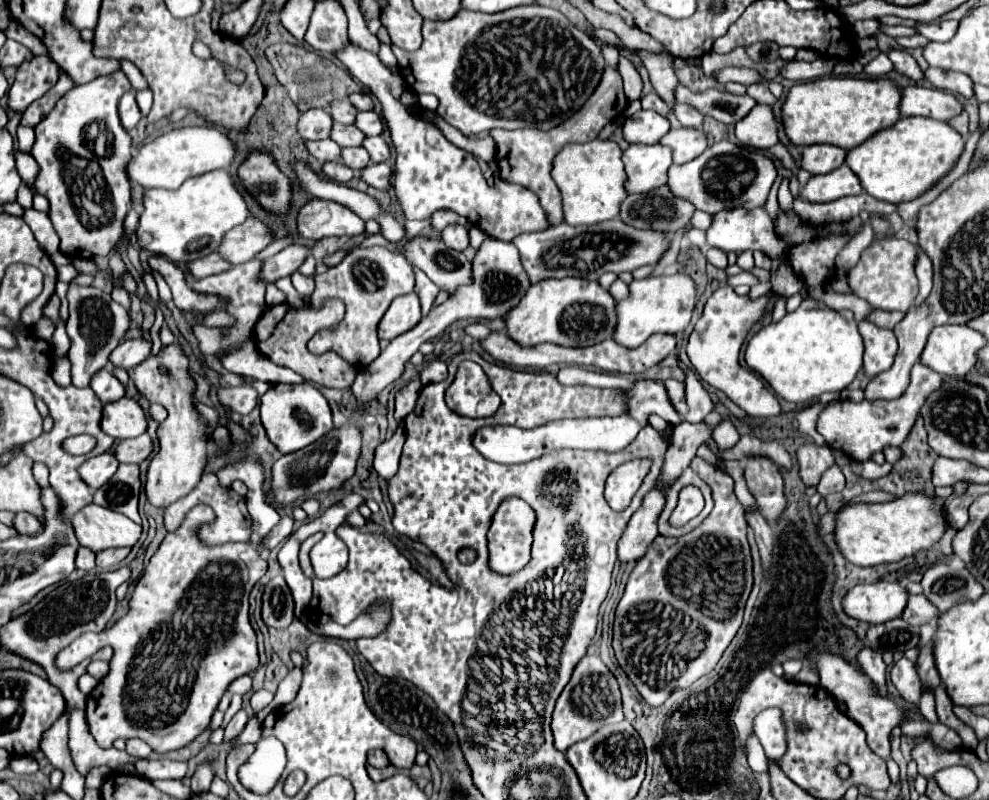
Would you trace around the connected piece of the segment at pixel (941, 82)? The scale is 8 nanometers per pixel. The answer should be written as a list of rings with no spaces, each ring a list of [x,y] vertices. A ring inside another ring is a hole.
[[[928,68],[924,70],[924,78],[928,78],[928,82],[934,88],[952,92],[952,94],[960,94],[964,98],[972,98],[972,80],[962,74],[962,72],[954,72],[954,70],[940,70],[940,68]]]

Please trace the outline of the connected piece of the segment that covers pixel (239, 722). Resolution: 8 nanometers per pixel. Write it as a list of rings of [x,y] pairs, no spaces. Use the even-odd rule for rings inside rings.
[[[240,710],[232,720],[230,720],[230,724],[224,728],[224,738],[234,738],[234,736],[238,736],[240,732],[242,732],[242,728],[244,728],[244,724],[246,724],[246,714],[244,714],[244,710]]]

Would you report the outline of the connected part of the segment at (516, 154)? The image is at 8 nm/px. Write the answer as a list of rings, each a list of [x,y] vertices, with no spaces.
[[[606,66],[604,70],[604,78],[600,80],[598,90],[592,94],[592,98],[588,98],[588,102],[576,112],[576,116],[568,118],[568,122],[562,122],[560,126],[552,128],[552,130],[538,130],[538,128],[522,128],[522,130],[492,130],[490,136],[496,142],[496,162],[500,166],[500,178],[504,182],[510,184],[520,184],[526,186],[528,190],[532,190],[538,200],[540,206],[544,208],[546,216],[548,216],[548,224],[550,226],[558,226],[564,222],[564,214],[562,214],[562,198],[560,198],[560,190],[554,182],[554,178],[550,176],[552,170],[552,160],[554,156],[570,142],[588,142],[598,138],[600,130],[614,122],[628,106],[628,98],[624,96],[622,90],[622,78],[618,74],[616,68]]]

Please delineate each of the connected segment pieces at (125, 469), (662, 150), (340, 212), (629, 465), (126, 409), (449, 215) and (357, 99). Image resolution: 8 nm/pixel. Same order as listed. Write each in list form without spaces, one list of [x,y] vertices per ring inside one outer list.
[[[120,464],[118,472],[102,488],[94,492],[94,504],[120,512],[140,524],[138,516],[140,470],[136,464]]]
[[[630,144],[622,156],[628,174],[628,192],[640,194],[660,188],[668,182],[668,168],[672,166],[672,150],[662,144]]]
[[[308,200],[298,214],[300,238],[326,238],[326,236],[360,236],[364,222],[346,206],[332,200]]]
[[[646,458],[630,460],[622,466],[618,466],[606,482],[606,500],[612,510],[620,512],[625,510],[631,503],[633,496],[642,484],[649,472],[651,461]]]
[[[124,396],[104,406],[100,426],[108,436],[116,440],[126,440],[144,434],[148,428],[148,418],[134,398]]]
[[[438,210],[434,216],[436,216],[436,224],[432,224],[434,228],[444,230],[444,226],[448,226],[448,224],[462,224],[462,226],[470,228],[470,222],[452,210]]]
[[[356,92],[350,96],[350,102],[358,108],[358,110],[372,110],[374,108],[374,100],[370,94],[366,92]]]

